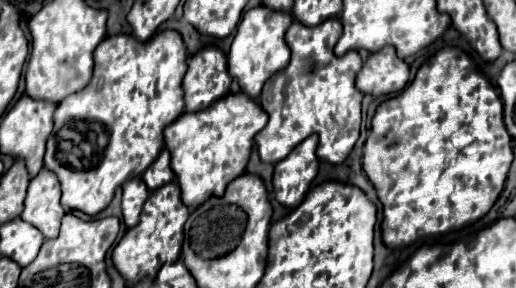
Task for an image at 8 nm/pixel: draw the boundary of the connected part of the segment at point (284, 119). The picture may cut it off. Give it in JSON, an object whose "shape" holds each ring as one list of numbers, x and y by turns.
{"shape":[[329,18,319,26,305,26,293,20,285,34,285,42,291,50,287,68,275,72,263,86,259,104,269,114,267,126,255,136,259,156,263,162,275,164,283,160,299,142,307,136,319,136,317,156,319,160,341,164,353,150,359,138,361,126,361,100,363,94,355,88,355,76,363,66,357,52,349,52,341,58,333,54,333,46,343,34,343,24,337,18]]}

